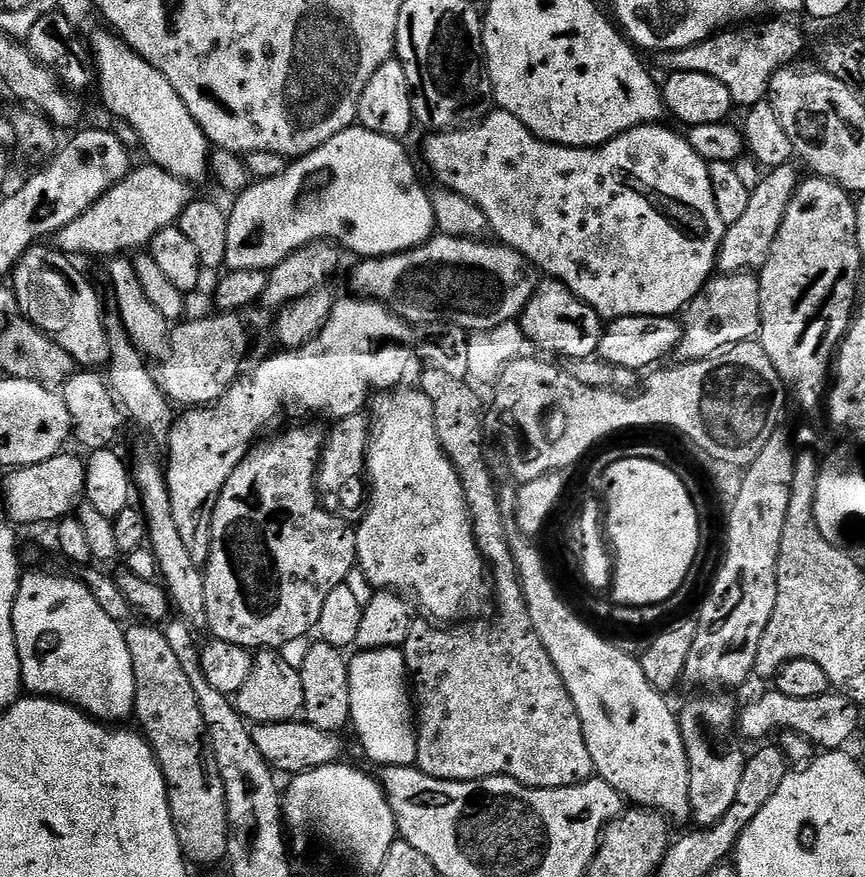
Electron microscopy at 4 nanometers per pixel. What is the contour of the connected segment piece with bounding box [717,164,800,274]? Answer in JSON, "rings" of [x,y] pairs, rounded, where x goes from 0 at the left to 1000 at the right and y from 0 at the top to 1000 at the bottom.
{"rings":[[[905,187],[904,190],[891,193],[882,200],[879,210],[869,217],[866,234],[862,235],[857,252],[849,253],[838,261],[829,296],[829,307],[834,311],[869,310],[883,304],[886,294],[894,283],[895,271],[903,260],[904,249],[908,247],[912,230],[920,218],[920,211],[925,206],[918,193],[916,187]]]}

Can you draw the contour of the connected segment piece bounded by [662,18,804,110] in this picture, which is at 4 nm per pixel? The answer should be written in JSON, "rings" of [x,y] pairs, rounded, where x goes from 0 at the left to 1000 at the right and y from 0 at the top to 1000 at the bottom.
{"rings":[[[888,21],[882,25],[865,25],[859,30],[846,30],[840,34],[834,34],[825,41],[818,41],[812,48],[802,52],[793,52],[788,57],[766,60],[765,68],[772,76],[773,83],[797,82],[798,84],[821,84],[821,89],[830,89],[839,103],[844,103],[844,112],[847,120],[858,121],[857,124],[864,125],[871,119],[884,117],[890,94],[895,84],[902,78],[910,78],[929,59],[929,36],[923,29],[916,27],[911,21]]]}

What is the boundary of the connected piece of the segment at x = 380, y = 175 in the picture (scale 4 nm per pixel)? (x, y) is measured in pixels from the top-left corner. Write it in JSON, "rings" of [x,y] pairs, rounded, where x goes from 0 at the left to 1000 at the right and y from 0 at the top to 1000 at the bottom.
{"rings":[[[408,144],[395,148],[395,153],[386,153],[382,162],[368,166],[362,173],[355,173],[351,178],[339,181],[338,187],[329,196],[324,196],[320,201],[314,201],[311,205],[301,205],[288,209],[287,216],[276,220],[272,225],[273,234],[264,242],[264,270],[261,271],[261,294],[260,302],[267,308],[289,308],[290,306],[303,306],[313,308],[320,306],[325,299],[335,290],[343,287],[349,281],[362,276],[387,276],[394,284],[403,283],[407,287],[413,287],[416,294],[438,294],[440,292],[457,292],[459,287],[469,287],[474,283],[484,283],[494,274],[498,274],[505,263],[504,250],[502,249],[502,235],[496,216],[490,216],[486,211],[486,205],[481,202],[481,192],[476,188],[476,182],[472,179],[468,165],[455,157],[446,157],[442,153],[432,153],[432,148],[423,148],[415,144]]]}

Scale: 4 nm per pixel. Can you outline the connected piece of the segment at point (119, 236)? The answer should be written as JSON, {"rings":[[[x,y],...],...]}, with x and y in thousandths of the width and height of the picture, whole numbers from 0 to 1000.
{"rings":[[[166,185],[166,188],[154,190],[148,201],[136,208],[125,219],[104,235],[81,258],[72,258],[62,270],[64,282],[75,292],[120,292],[134,294],[148,290],[151,283],[175,279],[184,265],[200,259],[207,252],[210,239],[224,227],[223,211],[215,205],[207,205],[201,198],[187,194],[180,187]]]}

